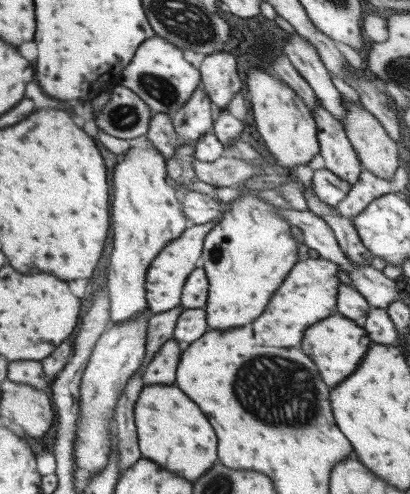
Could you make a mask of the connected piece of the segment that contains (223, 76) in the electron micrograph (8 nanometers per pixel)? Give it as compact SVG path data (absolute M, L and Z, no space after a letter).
M214 52L204 57L198 70L204 94L218 110L224 110L240 88L234 56L226 52Z

